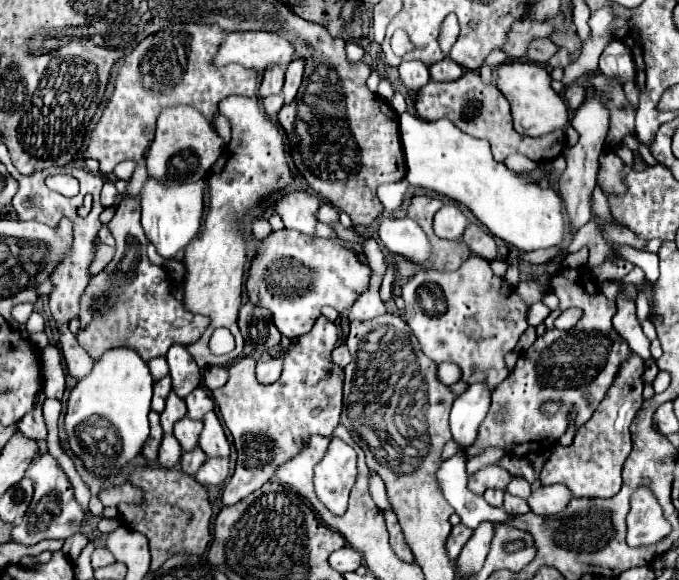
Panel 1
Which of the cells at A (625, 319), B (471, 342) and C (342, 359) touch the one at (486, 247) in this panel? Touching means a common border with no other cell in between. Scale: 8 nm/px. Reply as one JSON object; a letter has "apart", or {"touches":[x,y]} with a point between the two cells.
{"A":"apart","B":{"touches":[481,257]},"C":"apart"}

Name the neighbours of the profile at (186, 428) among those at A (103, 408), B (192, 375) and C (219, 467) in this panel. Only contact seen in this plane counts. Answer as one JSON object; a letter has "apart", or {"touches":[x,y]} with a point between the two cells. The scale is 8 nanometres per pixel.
{"A":"apart","B":"apart","C":"apart"}

